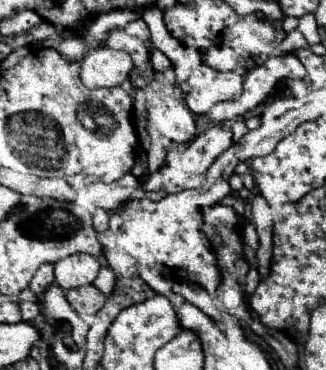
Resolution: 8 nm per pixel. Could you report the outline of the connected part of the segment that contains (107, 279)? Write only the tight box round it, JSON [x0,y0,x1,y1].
[93,267,115,295]

